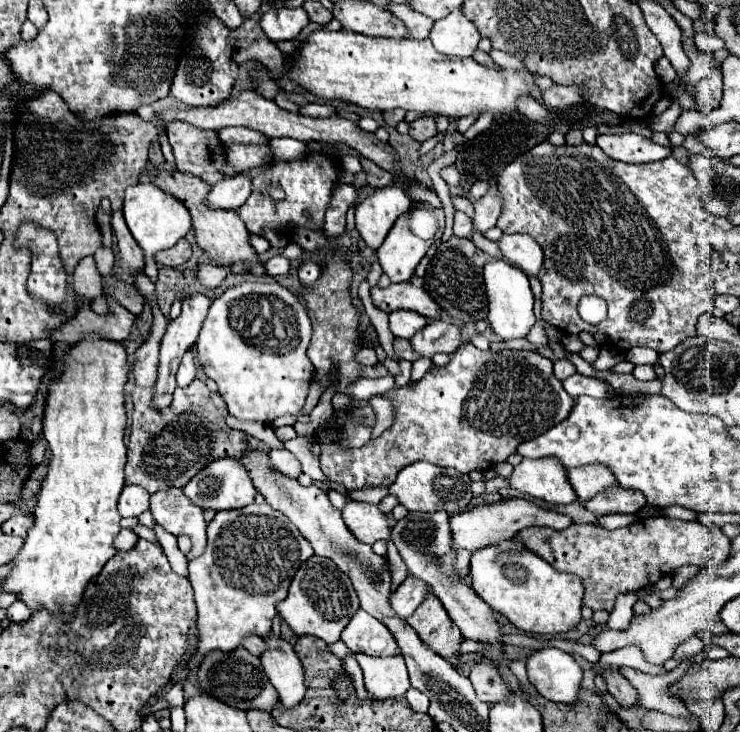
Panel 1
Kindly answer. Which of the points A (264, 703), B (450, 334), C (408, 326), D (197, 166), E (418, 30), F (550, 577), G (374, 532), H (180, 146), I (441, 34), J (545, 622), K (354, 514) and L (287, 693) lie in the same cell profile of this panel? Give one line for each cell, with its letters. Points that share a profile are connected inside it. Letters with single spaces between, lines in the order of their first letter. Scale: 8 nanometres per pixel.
A
B
C
D H
E
F J
G K
I
L

